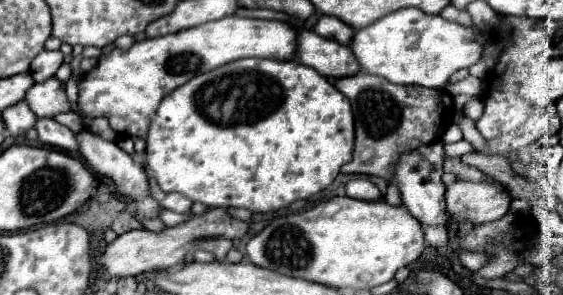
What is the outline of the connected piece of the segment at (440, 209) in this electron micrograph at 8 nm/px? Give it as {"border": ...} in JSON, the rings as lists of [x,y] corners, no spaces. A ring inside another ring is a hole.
{"border":[[[442,142],[428,144],[426,148],[418,148],[418,152],[410,152],[402,156],[396,174],[392,178],[392,182],[400,186],[402,204],[416,220],[420,220],[420,224],[426,226],[450,226],[450,216],[446,212],[446,200],[444,200],[444,182],[440,180],[442,162],[444,162],[442,146],[444,146]]]}

